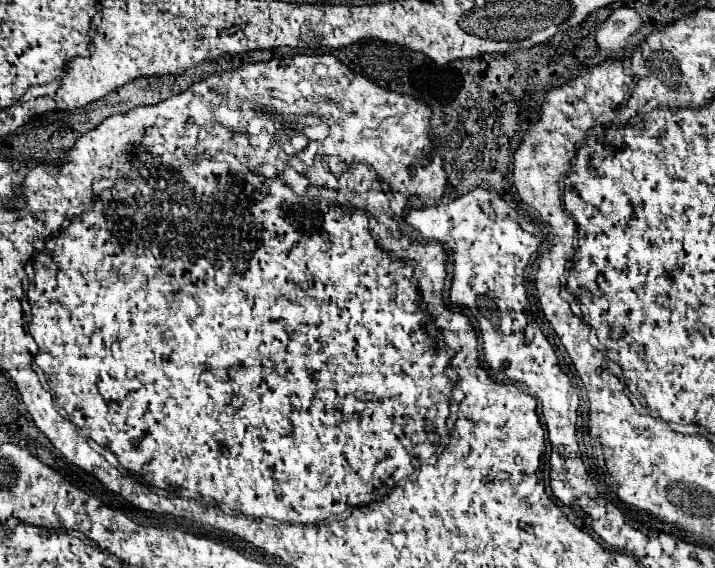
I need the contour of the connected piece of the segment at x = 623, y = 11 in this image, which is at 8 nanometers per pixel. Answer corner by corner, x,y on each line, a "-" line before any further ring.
619,7
599,29
597,45
607,55
623,55
627,39
639,27
641,27
641,17
629,7

